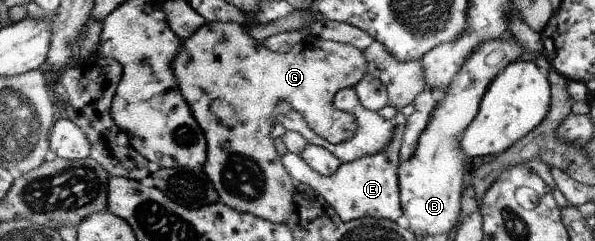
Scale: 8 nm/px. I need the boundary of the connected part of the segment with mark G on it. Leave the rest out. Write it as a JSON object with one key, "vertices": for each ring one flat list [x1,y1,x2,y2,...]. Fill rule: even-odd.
{"vertices":[[222,20,206,22,193,36,185,39,174,58,172,69,183,98,187,100,193,118,203,131,206,159,200,168,219,200,238,211,279,224,293,216,292,196,298,186,287,174,273,145,271,130,276,120,275,106,280,100,289,101,293,110,302,114,314,133,334,145,348,141,357,130,356,118,351,113,336,109,334,96,341,89,354,87,367,74,363,51,353,45,310,36,289,52,276,53,248,35,245,25]]}

